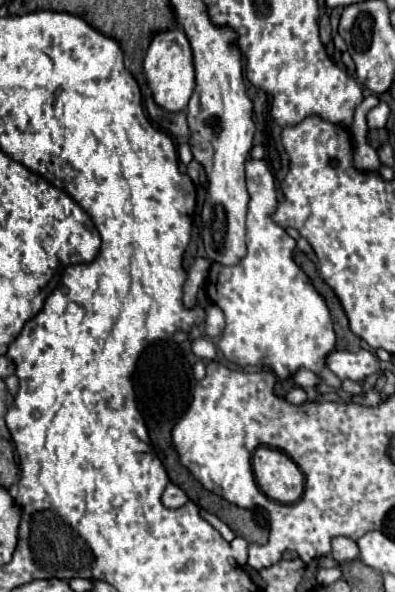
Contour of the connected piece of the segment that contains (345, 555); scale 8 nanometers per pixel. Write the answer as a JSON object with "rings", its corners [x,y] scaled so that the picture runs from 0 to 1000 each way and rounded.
{"rings":[[[851,907],[851,910],[841,910],[841,941],[856,951],[906,944],[906,921],[901,921],[901,914],[891,914],[881,907]]]}

